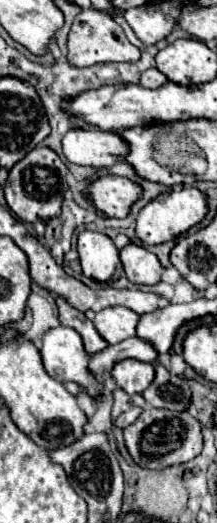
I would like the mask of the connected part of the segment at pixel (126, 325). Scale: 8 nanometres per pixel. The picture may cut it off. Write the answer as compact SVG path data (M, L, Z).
M109 307L95 315L93 325L97 333L109 343L115 345L117 341L125 341L125 337L135 335L139 315L127 307Z

